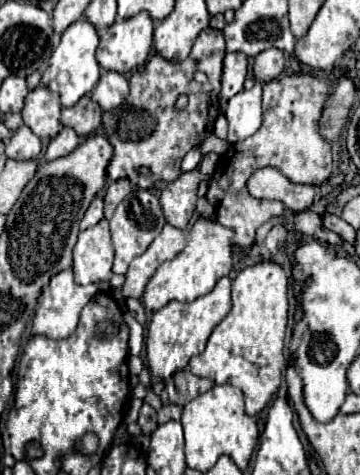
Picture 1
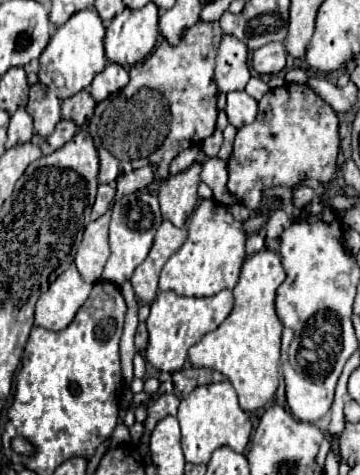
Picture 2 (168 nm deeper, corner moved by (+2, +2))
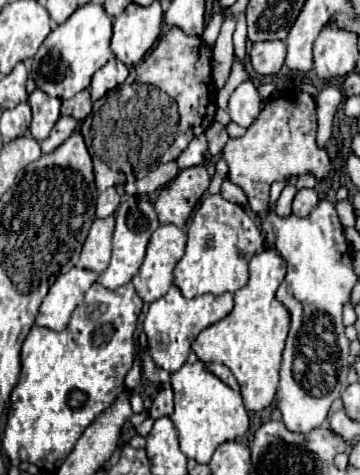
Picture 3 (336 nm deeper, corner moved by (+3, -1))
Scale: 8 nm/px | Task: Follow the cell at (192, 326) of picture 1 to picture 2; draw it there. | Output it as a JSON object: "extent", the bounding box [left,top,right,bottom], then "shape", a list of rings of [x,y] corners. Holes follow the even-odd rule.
{"extent":[147,289,233,373],"shape":[[[229,289],[213,295],[213,297],[181,297],[175,291],[163,291],[151,303],[151,313],[147,317],[149,329],[149,347],[147,347],[147,361],[159,369],[175,373],[187,361],[187,349],[195,345],[205,333],[219,327],[225,317],[233,309],[233,293]]]}

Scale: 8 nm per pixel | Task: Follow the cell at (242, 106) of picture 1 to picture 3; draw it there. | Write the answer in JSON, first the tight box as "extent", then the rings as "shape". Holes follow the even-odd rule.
{"extent":[228,80,262,128],"shape":[[[250,80],[242,82],[230,96],[230,104],[228,104],[228,114],[230,120],[236,122],[238,126],[248,128],[254,118],[260,114],[262,110],[262,98],[256,92],[254,84]]]}

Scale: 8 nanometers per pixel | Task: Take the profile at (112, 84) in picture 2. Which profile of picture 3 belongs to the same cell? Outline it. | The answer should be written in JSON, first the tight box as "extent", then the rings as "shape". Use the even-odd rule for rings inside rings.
{"extent":[90,58,128,100],"shape":[[[110,58],[106,62],[106,66],[102,66],[94,76],[92,76],[92,84],[90,84],[90,92],[92,92],[92,100],[102,98],[106,92],[114,90],[116,86],[120,86],[124,80],[128,78],[128,68],[116,60]]]}

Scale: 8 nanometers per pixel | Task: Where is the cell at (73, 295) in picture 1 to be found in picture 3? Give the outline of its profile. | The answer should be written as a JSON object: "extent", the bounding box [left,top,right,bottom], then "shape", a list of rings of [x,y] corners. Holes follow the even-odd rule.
{"extent":[36,268,96,330],"shape":[[[72,268],[70,272],[58,276],[58,280],[50,286],[50,292],[46,294],[40,306],[36,324],[46,326],[50,330],[64,330],[70,322],[74,308],[82,304],[84,294],[96,280],[96,272],[82,268]]]}

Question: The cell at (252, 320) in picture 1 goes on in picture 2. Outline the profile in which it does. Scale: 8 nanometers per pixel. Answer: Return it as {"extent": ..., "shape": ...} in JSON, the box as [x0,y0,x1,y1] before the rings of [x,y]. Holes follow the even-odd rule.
{"extent":[189,249,285,411],"shape":[[[263,249],[243,263],[241,277],[233,289],[235,307],[231,315],[199,343],[189,347],[189,361],[195,367],[221,371],[239,395],[239,405],[245,411],[261,409],[275,397],[279,383],[279,347],[283,325],[275,313],[275,291],[285,281],[281,257]]]}

